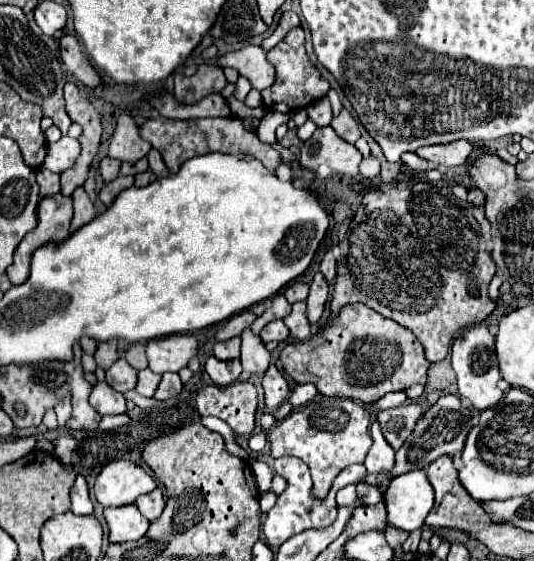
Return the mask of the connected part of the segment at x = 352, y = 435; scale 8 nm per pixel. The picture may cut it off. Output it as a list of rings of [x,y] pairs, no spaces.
[[[318,395],[314,401],[274,425],[268,433],[268,439],[272,457],[292,455],[308,463],[314,481],[312,495],[322,501],[328,495],[328,489],[332,487],[332,481],[344,467],[362,463],[366,459],[372,447],[370,415],[360,403],[352,399],[334,399]]]

